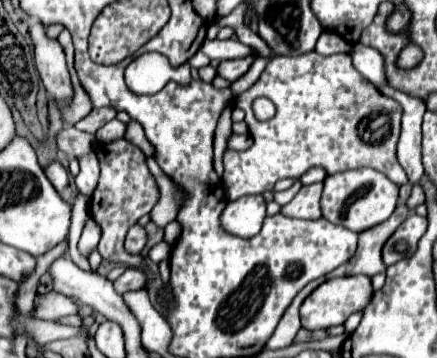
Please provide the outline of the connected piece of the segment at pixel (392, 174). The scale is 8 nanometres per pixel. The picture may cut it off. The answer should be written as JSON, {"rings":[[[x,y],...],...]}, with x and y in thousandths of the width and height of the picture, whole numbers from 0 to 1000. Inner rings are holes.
{"rings":[[[700,145],[673,162],[627,156],[586,235],[542,268],[540,296],[563,307],[558,341],[581,402],[558,425],[517,419],[513,486],[522,559],[627,531],[632,503],[677,503],[714,464],[737,464],[755,486],[842,464],[883,486],[911,520],[934,508],[906,441],[920,302],[902,274],[879,268],[824,212],[805,184],[801,151],[732,156]],[[595,268],[616,274],[632,296],[632,324],[609,341],[590,341],[577,318],[577,282]],[[595,402],[622,402],[622,413],[595,430]]]}

